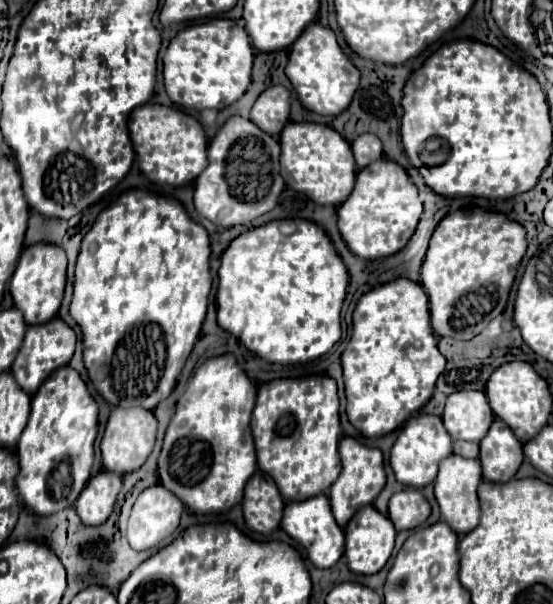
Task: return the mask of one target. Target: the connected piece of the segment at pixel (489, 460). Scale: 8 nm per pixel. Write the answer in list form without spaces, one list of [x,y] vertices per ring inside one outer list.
[[[495,419],[487,435],[481,439],[479,461],[483,467],[483,479],[495,483],[509,481],[523,463],[521,443],[501,419]]]

